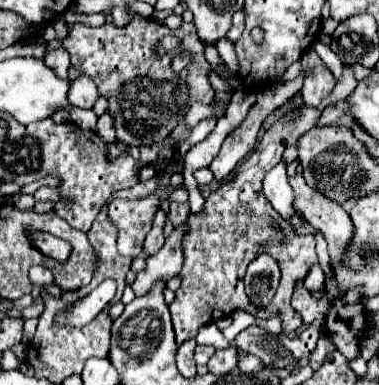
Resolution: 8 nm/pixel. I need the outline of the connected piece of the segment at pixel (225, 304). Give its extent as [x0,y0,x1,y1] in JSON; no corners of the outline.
[168,70,358,344]

